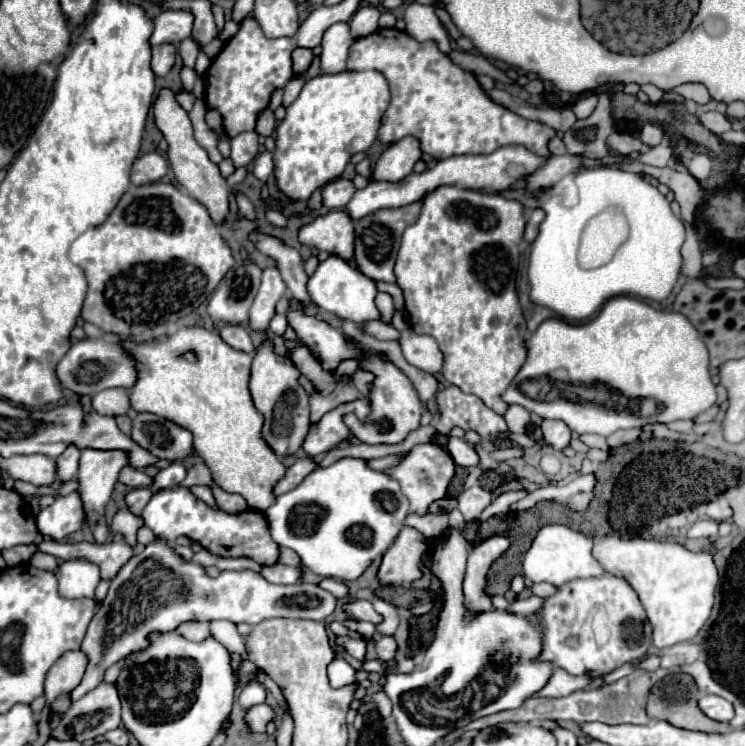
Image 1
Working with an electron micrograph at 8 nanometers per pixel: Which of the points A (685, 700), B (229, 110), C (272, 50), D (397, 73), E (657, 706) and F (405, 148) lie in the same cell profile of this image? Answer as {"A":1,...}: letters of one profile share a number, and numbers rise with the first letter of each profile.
{"A":1,"B":2,"C":2,"D":3,"E":1,"F":4}

